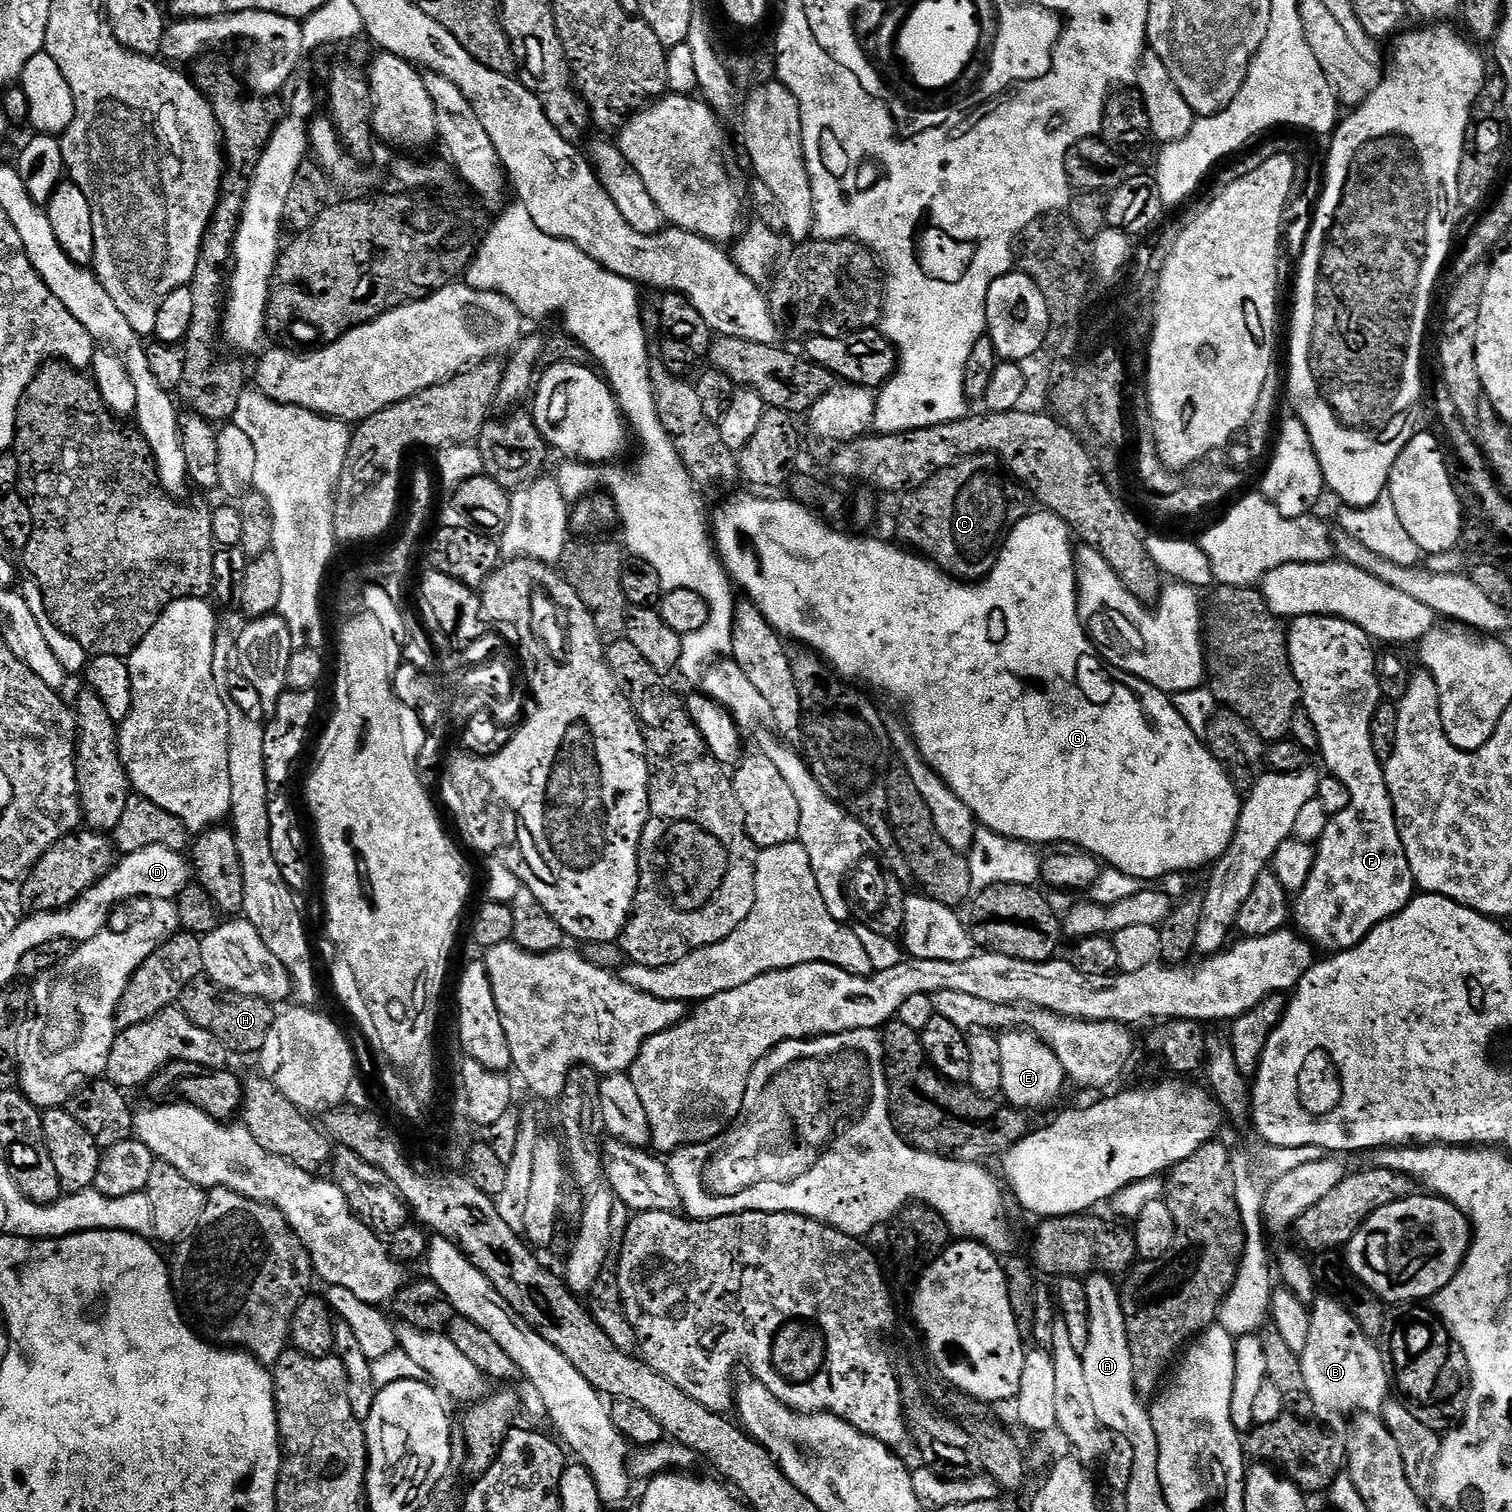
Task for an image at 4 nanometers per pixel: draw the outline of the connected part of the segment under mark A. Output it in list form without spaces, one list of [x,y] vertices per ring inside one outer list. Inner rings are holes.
[[[1104,1272],[1091,1273],[1086,1279],[1084,1293],[1088,1342],[1081,1351],[1083,1369],[1096,1416],[1103,1429],[1126,1436],[1127,1441],[1140,1446],[1143,1441],[1154,1446],[1154,1430],[1149,1407],[1141,1401],[1135,1386],[1135,1362],[1123,1314],[1122,1297],[1115,1279]]]

